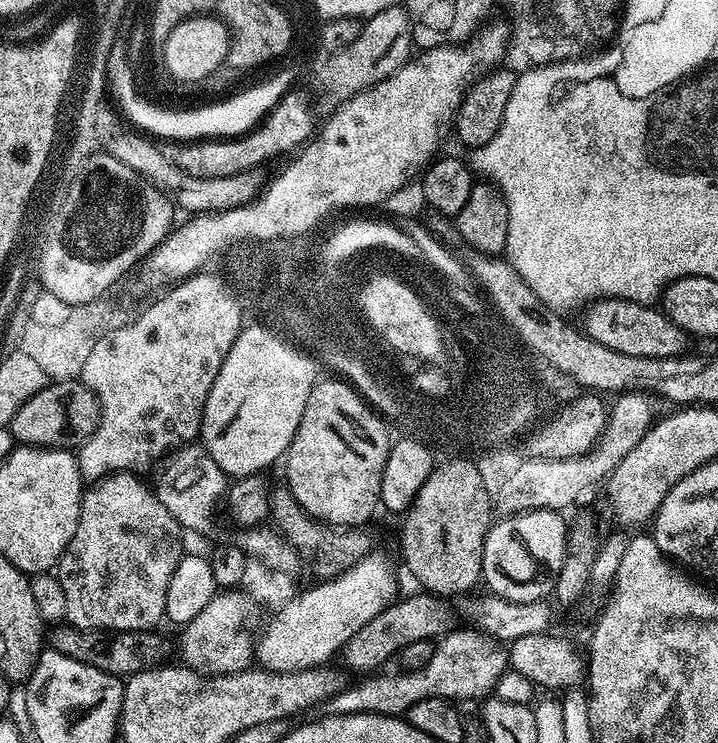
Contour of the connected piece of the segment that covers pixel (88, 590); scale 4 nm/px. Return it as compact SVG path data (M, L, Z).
M114 472L105 476L102 480L95 481L83 493L77 529L58 563L58 575L62 582L62 590L66 593L66 610L68 611L66 620L67 623L73 624L75 628L99 628L102 632L146 632L155 629L157 627L156 623L165 619L166 590L170 587L170 577L174 575L174 570L178 570L178 562L180 557L185 555L186 548L180 541L182 527L179 522L159 501L155 491L149 485L147 488L140 479L139 475L130 472Z

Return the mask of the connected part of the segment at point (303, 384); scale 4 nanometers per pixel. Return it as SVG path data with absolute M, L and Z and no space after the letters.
M252 324L249 328L248 325L241 327L234 346L230 346L218 370L218 378L214 378L214 386L210 386L198 440L229 478L263 473L263 468L270 467L276 459L277 463L287 453L298 430L298 422L302 422L302 410L306 410L312 385L318 379L317 361L289 343L283 335L280 336L275 336L270 329L263 328L260 324Z

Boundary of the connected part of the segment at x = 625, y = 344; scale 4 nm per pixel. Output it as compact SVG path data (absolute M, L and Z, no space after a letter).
M597 300L589 320L592 335L605 344L615 345L618 354L634 354L638 358L674 358L689 351L689 337L663 310L633 300Z

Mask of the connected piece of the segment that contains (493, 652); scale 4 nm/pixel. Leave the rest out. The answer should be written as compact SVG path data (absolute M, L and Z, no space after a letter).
M475 627L460 628L448 633L437 643L434 658L413 672L397 671L397 676L384 674L365 675L358 684L346 686L326 705L334 716L350 714L378 714L379 716L403 717L414 706L426 698L442 698L453 702L476 700L487 697L495 689L500 675L509 667L509 653L499 640L492 639L486 632Z

